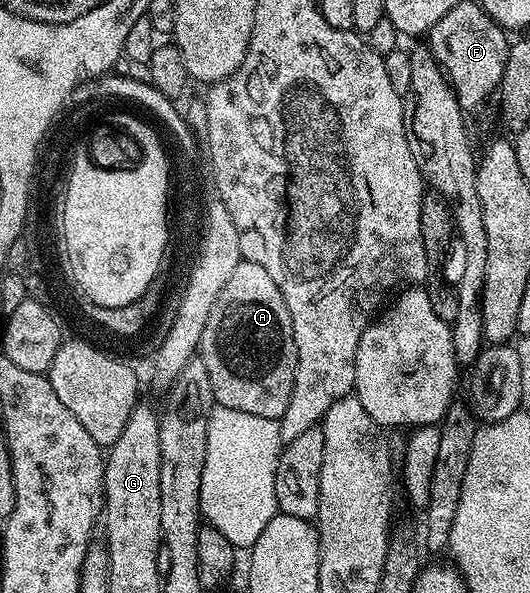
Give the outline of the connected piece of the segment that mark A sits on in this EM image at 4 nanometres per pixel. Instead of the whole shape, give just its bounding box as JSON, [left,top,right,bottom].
[199,259,297,420]

